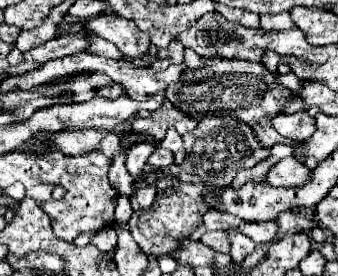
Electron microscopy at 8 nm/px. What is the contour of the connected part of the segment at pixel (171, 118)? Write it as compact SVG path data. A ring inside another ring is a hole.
M164 99L164 105L160 109L156 109L148 119L134 119L134 123L132 123L134 131L146 133L146 135L154 137L156 141L162 141L170 127L174 127L178 133L188 133L188 131L196 129L196 125L198 123L192 117L178 111L168 99Z

